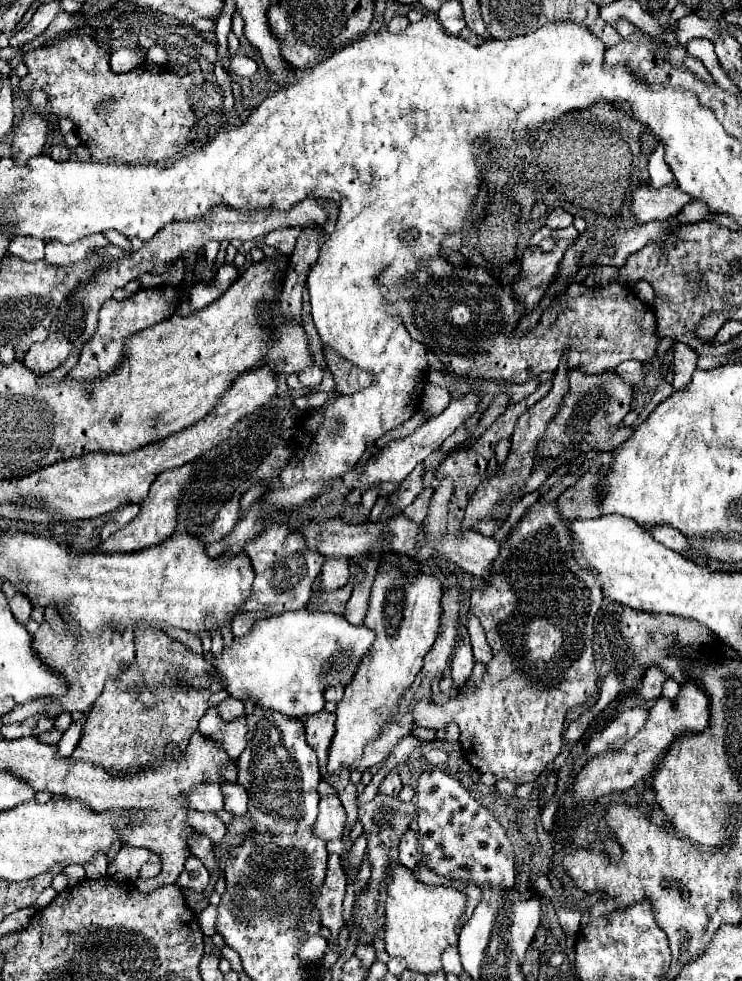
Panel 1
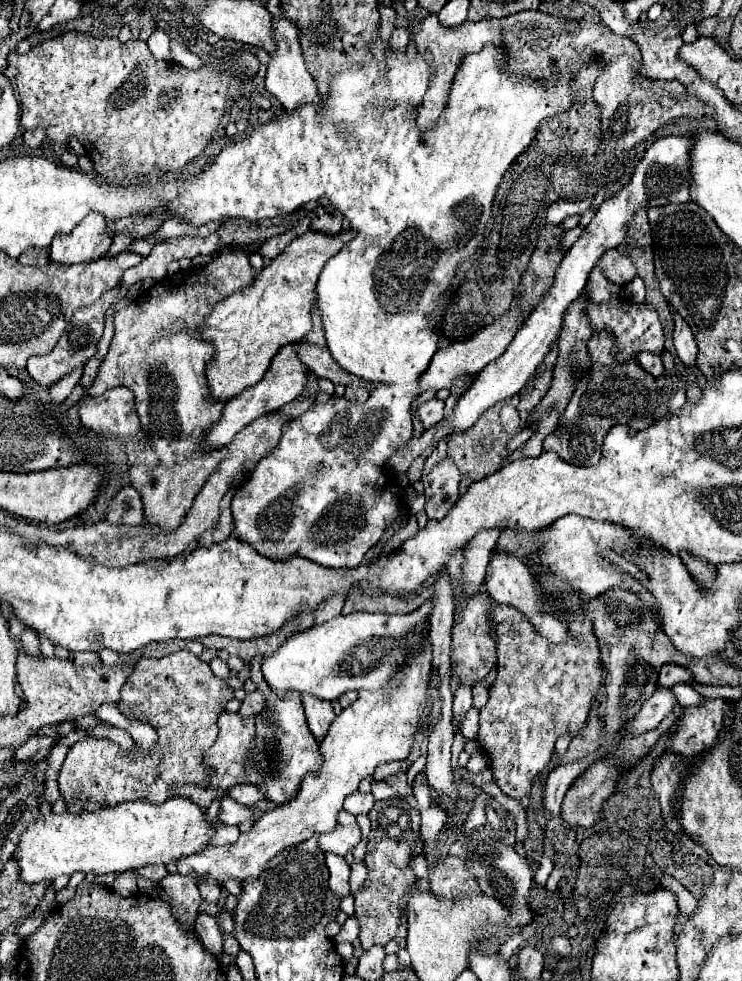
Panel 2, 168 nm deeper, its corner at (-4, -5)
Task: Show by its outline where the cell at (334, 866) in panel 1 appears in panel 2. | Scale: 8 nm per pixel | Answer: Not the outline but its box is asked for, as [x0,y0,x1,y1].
[326,854,350,896]

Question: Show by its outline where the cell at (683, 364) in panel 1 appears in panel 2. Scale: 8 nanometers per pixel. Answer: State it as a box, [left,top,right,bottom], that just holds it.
[672,310,696,366]

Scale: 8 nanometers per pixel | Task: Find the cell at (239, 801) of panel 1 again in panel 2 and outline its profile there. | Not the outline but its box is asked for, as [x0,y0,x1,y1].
[228,784,264,806]

